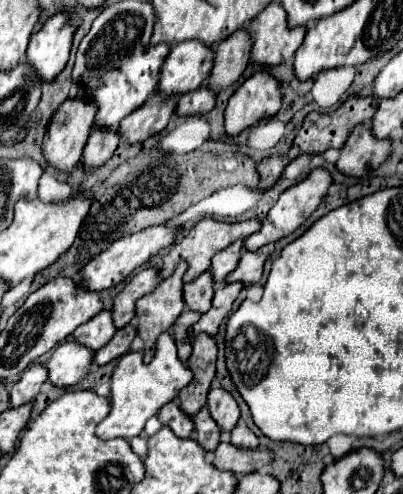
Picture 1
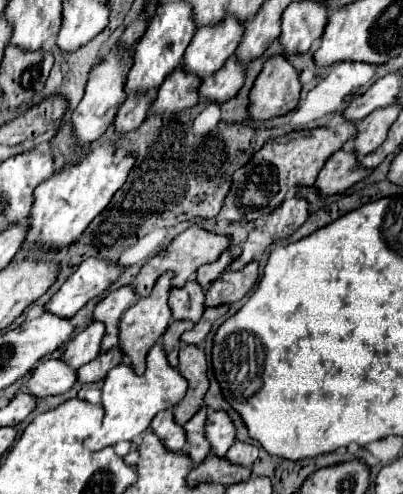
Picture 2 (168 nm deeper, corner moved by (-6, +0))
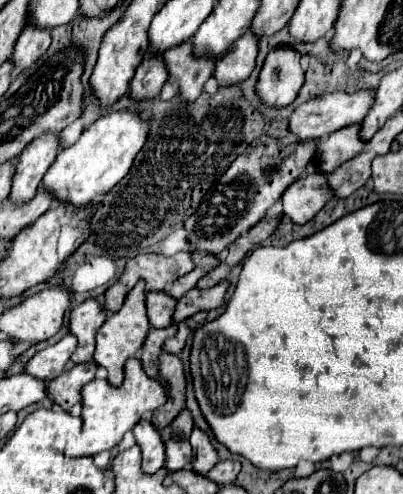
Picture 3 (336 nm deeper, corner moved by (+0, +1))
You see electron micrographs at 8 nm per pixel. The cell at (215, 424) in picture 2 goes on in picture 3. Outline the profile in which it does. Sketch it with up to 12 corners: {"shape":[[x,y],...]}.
{"shape":[[200,429],[192,431],[192,471],[206,475],[218,463],[216,449]]}

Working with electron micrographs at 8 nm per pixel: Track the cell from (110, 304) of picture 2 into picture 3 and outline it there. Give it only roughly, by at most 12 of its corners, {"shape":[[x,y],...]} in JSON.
{"shape":[[98,299],[70,313],[70,333],[78,347],[72,363],[86,363],[94,353],[94,335],[106,313]]}

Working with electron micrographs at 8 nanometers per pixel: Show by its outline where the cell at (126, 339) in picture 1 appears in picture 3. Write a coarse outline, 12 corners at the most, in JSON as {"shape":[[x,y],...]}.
{"shape":[[94,361],[46,383],[48,397],[68,411],[94,379]]}

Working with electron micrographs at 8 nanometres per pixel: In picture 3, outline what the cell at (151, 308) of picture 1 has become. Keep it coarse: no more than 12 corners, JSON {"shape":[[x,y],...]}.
{"shape":[[144,281],[96,333],[94,361],[108,383],[124,381],[124,361],[144,343]]}

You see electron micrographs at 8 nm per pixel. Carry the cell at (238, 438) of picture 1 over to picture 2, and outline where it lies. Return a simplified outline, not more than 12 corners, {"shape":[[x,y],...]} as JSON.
{"shape":[[236,440],[226,458],[240,466],[252,466],[258,446]]}

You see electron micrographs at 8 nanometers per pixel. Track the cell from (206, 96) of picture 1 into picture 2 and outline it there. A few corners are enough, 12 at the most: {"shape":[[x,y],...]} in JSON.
{"shape":[[230,58],[202,80],[202,100],[222,104],[244,84],[244,66]]}

